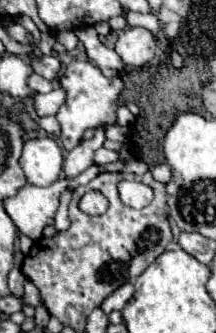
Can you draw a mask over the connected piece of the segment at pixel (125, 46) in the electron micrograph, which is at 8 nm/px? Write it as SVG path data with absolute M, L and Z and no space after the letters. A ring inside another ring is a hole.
M125 28L117 34L115 52L127 66L143 66L153 60L157 50L153 32L147 28Z

